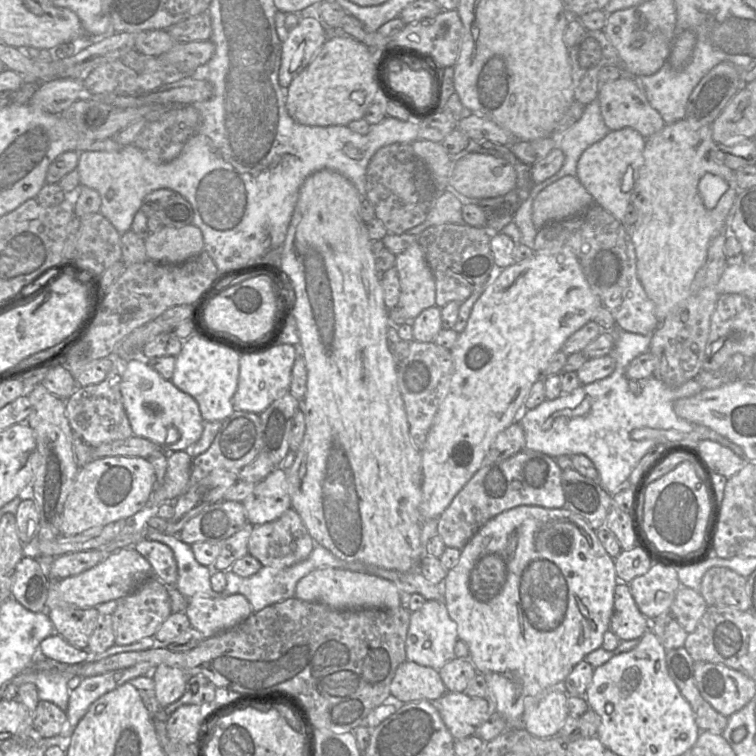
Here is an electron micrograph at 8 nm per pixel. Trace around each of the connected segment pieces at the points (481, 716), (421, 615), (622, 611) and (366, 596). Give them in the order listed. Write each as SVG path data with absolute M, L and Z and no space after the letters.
M446 692L442 697L433 701L433 703L455 740L475 735L479 726L493 712L492 705L486 697L471 697L464 692Z
M426 600L419 610L411 612L406 638L407 661L439 671L456 658L455 644L458 639L457 624L449 616L445 601Z
M619 582L614 591L614 612L610 630L621 641L640 639L650 629L651 621L639 610L629 583Z
M320 568L300 579L295 597L307 602L323 603L333 609L398 608L402 606L402 593L389 580L371 575L336 568Z

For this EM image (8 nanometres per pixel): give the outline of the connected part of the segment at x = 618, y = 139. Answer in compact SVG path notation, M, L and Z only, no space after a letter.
M631 127L610 130L602 140L585 150L577 165L576 177L592 194L595 203L611 213L623 225L640 169L644 164L645 144L646 138Z

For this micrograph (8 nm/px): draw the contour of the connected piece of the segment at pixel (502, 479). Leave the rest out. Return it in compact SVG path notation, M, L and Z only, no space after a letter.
M528 449L497 463L483 464L438 517L438 535L446 547L461 550L486 522L506 510L521 505L563 508L561 473L551 456Z

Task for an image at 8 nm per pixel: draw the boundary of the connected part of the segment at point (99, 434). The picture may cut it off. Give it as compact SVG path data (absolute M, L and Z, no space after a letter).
M115 360L113 367L102 382L83 387L79 386L66 399L66 416L73 432L81 435L93 448L103 443L123 440L133 436L121 395L123 363Z

